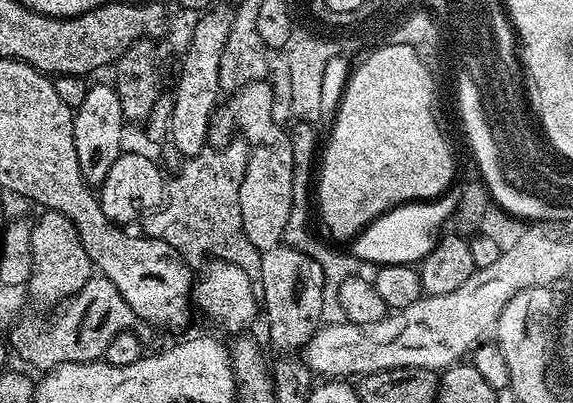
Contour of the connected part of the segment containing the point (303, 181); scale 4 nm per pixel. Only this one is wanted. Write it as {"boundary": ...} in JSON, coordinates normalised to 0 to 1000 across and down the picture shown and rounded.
{"boundary":[[[517,300],[511,318],[506,315],[506,347],[510,357],[510,511],[503,526],[501,566],[496,568],[496,586],[492,598],[517,620],[527,623],[536,633],[548,628],[546,618],[557,620],[553,648],[565,680],[565,764],[560,777],[562,797],[569,806],[581,806],[602,797],[599,774],[588,759],[588,717],[602,695],[618,687],[627,665],[627,648],[621,635],[607,623],[595,625],[585,615],[567,610],[560,596],[551,596],[546,571],[543,566],[543,541],[539,536],[539,511],[543,521],[543,459],[546,452],[546,434],[543,437],[543,412],[550,407],[553,380],[557,372],[557,352],[553,362],[553,337],[550,333],[551,315],[539,303]]]}

